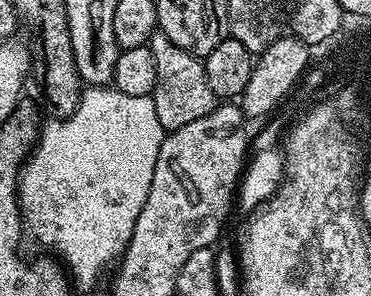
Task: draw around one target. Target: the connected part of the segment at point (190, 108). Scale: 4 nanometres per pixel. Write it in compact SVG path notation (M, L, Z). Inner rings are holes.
M162 34L152 36L151 49L154 53L154 66L158 69L156 88L151 96L154 110L158 113L158 121L165 132L182 129L182 125L190 125L190 121L198 121L198 117L206 117L206 113L218 106L214 89L206 85L206 73L203 62L197 56L186 53L186 49L178 49L170 37Z

